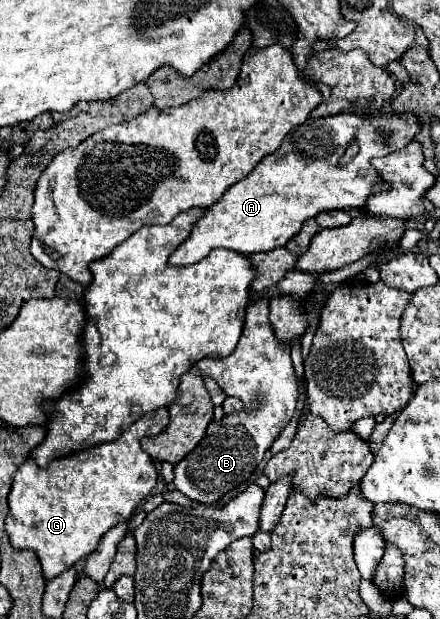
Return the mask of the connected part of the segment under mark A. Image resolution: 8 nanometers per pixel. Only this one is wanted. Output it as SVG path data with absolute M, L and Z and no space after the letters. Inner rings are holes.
M339 113L317 121L309 117L303 125L289 131L281 149L261 159L245 179L237 181L213 207L205 211L205 215L195 223L189 239L169 257L169 263L193 265L217 247L243 255L271 251L283 247L301 231L307 219L323 211L363 209L371 195L389 191L391 187L371 165L371 159L385 157L391 151L405 147L405 143L411 143L419 131L421 125L415 113L399 117L359 117L355 113ZM351 141L357 141L359 153L347 165L339 165L339 159Z

